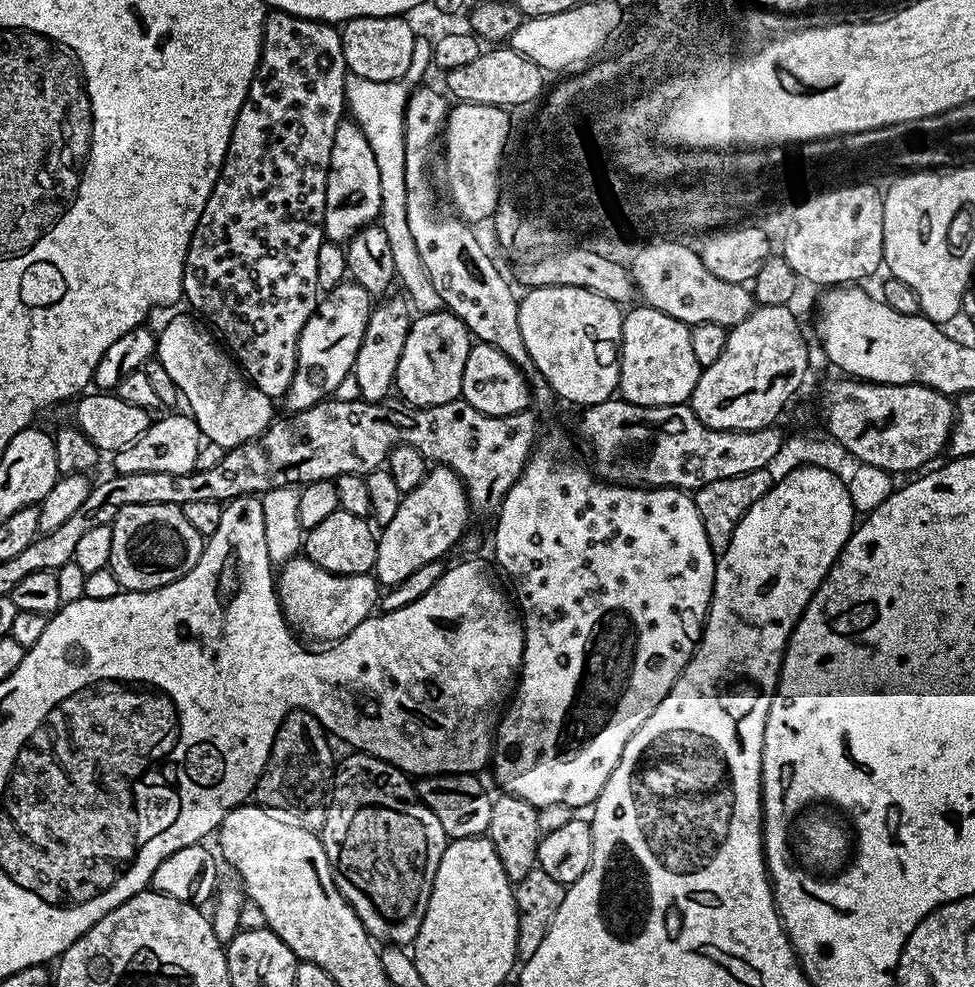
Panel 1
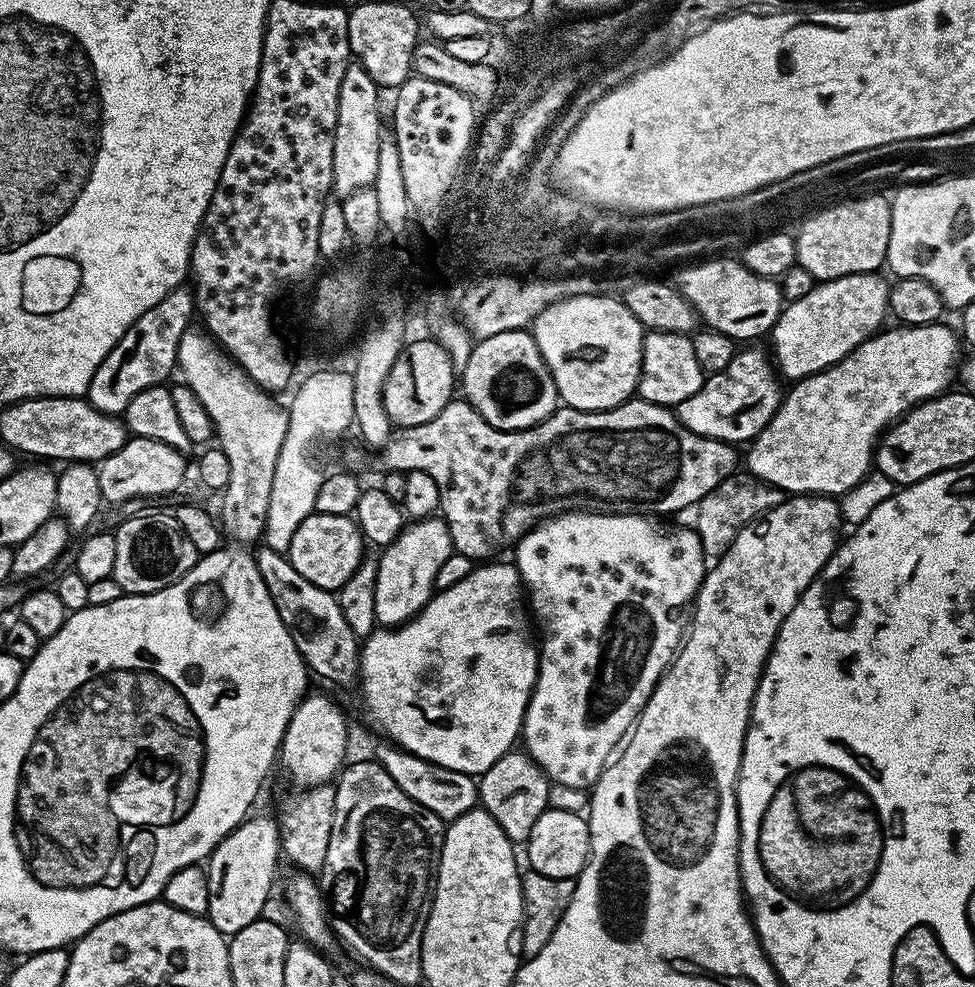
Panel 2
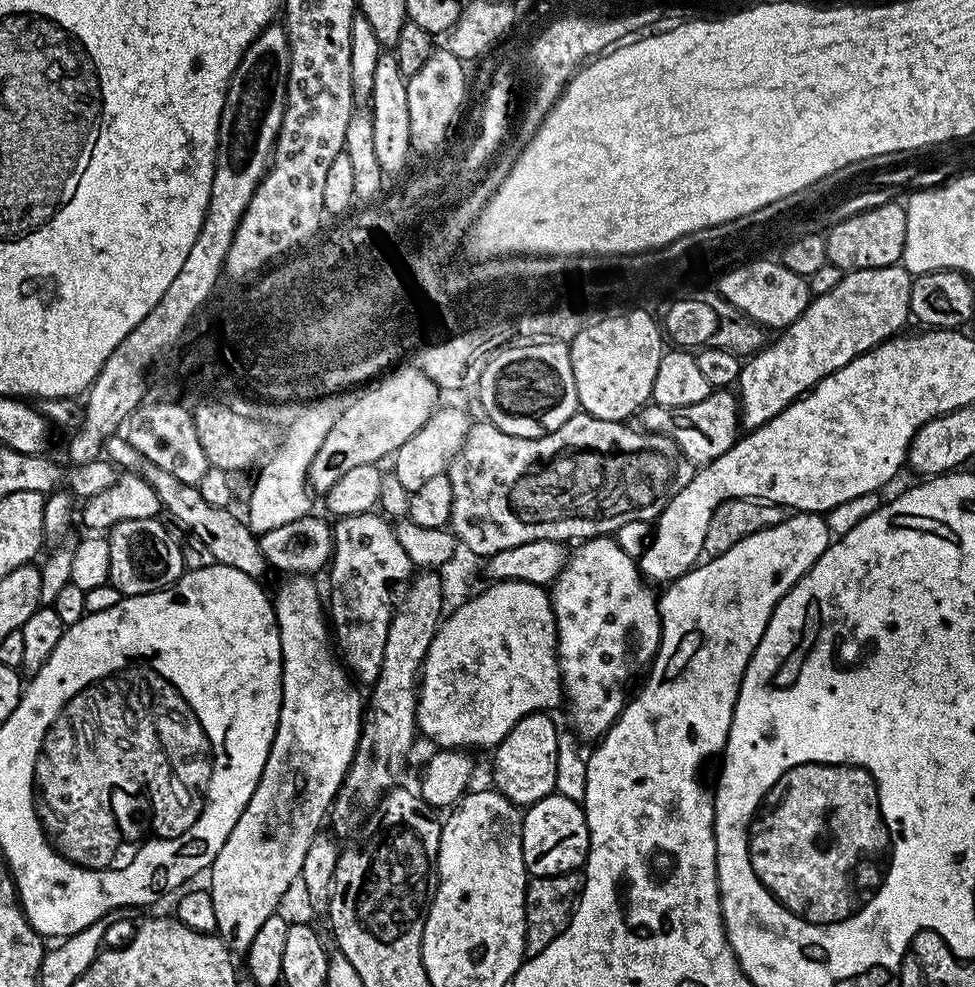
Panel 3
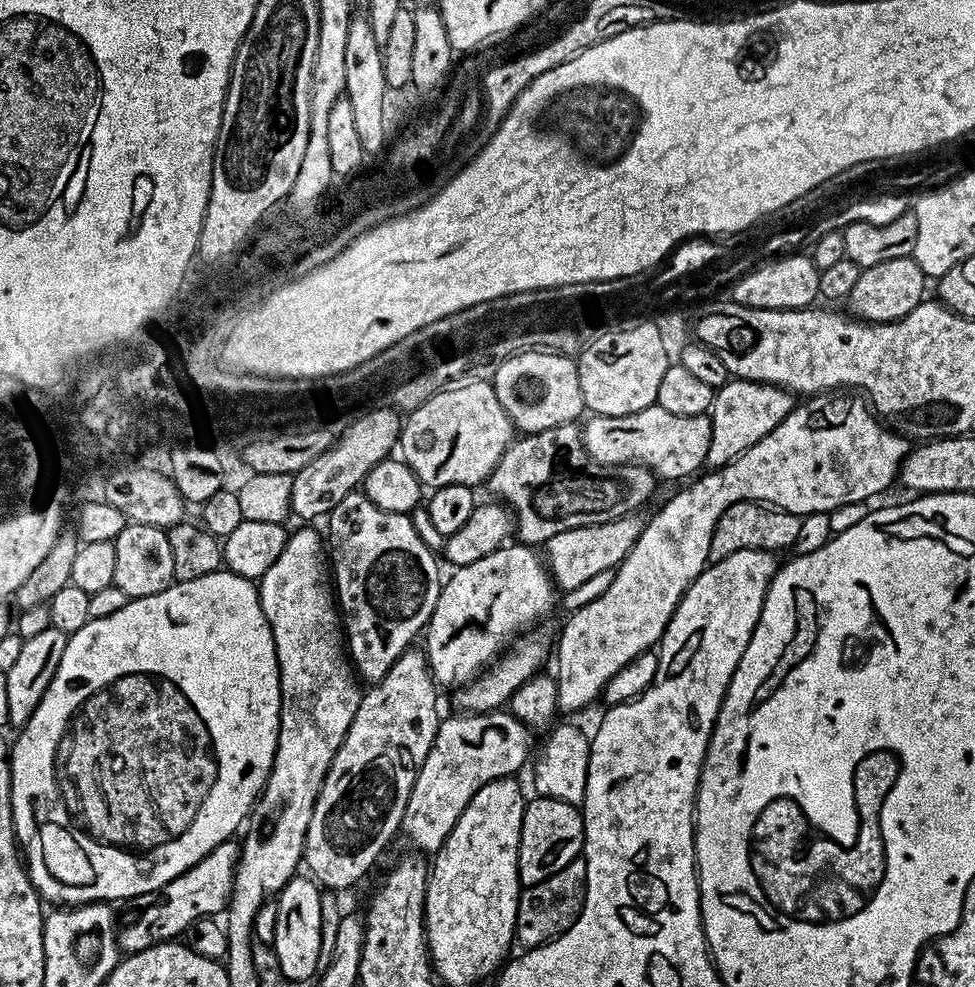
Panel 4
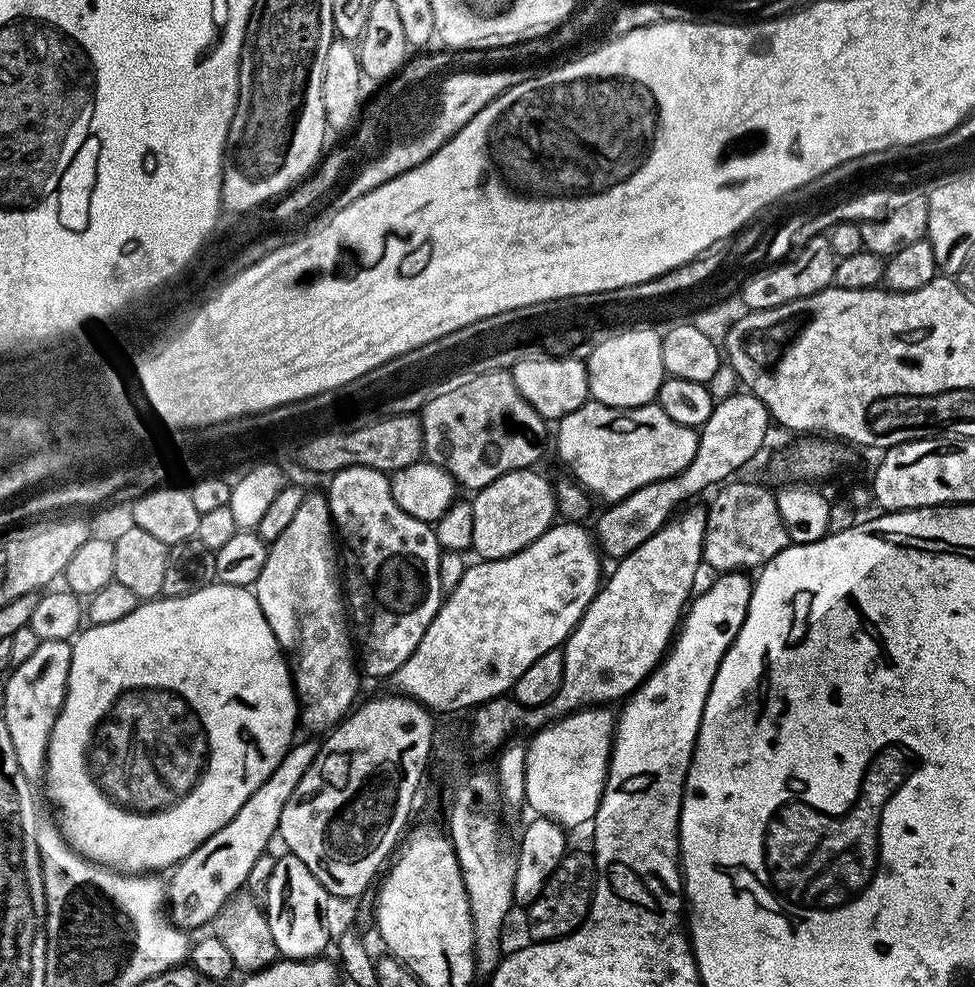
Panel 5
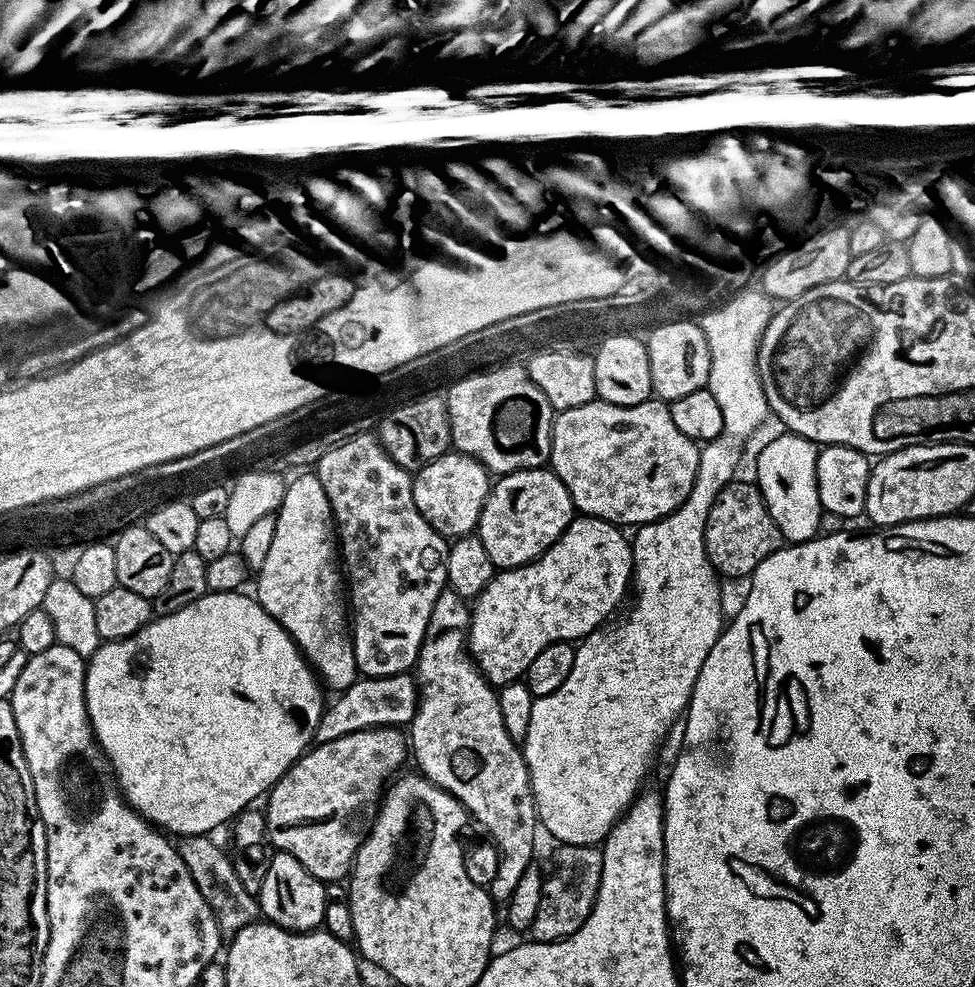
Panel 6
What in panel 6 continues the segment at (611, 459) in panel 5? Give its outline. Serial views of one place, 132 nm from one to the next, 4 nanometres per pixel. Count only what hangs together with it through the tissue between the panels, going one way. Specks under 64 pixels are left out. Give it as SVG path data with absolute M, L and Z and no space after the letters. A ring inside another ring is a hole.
M597 398L559 413L552 421L550 468L564 483L566 490L570 490L573 509L617 526L649 524L675 512L694 486L699 461L697 441L686 438L686 434L674 426L669 405L659 398L649 398L625 408Z

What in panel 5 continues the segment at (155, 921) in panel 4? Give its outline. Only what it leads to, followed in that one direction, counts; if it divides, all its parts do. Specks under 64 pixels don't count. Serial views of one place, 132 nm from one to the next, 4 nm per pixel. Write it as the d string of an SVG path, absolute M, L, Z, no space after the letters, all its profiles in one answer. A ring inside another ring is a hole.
M304 740L293 743L288 753L278 762L278 766L242 802L242 810L230 818L230 822L215 831L200 847L196 847L186 859L180 861L171 871L171 878L166 884L166 902L169 919L179 928L193 930L202 925L210 924L217 916L218 910L236 892L246 885L250 871L260 857L267 853L269 842L277 835L282 818L282 810L286 802L290 802L290 794L294 794L294 786L302 782L302 774L314 762L318 754L317 741Z

